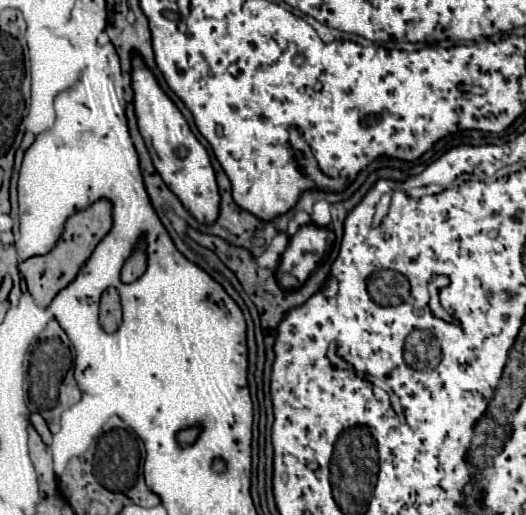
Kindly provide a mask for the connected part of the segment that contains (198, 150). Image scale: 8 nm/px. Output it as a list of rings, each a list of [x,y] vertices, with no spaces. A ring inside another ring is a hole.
[[[134,53],[132,55],[132,91],[134,91],[134,109],[138,119],[140,135],[150,151],[150,157],[154,161],[156,171],[164,179],[164,183],[176,193],[176,197],[182,201],[182,205],[200,221],[200,223],[214,223],[218,217],[218,185],[214,177],[214,169],[210,165],[210,157],[206,149],[200,145],[200,141],[194,137],[194,133],[188,127],[188,121],[180,113],[180,109],[172,103],[172,99],[162,91],[152,71],[146,67],[144,59]],[[184,145],[188,149],[188,157],[178,157],[174,153],[176,147]]]

